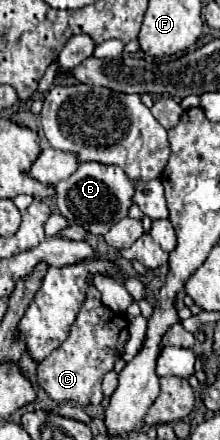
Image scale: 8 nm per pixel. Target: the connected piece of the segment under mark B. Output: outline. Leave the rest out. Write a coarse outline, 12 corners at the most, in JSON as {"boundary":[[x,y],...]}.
{"boundary":[[82,163],[56,185],[68,223],[106,235],[134,185],[116,165]]}

